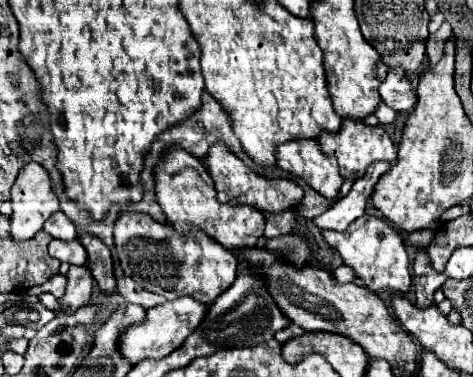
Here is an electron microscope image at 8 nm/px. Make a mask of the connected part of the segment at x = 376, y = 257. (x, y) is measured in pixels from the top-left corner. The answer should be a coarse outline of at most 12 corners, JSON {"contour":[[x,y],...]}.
{"contour":[[388,219],[322,231],[370,291],[408,293],[410,261]]}

